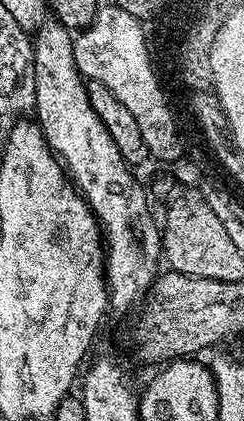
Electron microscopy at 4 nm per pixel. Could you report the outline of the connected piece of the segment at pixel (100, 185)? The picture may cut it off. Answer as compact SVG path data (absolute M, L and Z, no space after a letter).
M49 17L41 24L41 28L35 32L35 36L32 39L34 39L33 43L31 41L31 51L33 47L33 107L37 110L35 122L37 126L41 128L41 132L47 141L47 145L51 150L53 150L53 154L57 156L62 168L67 172L68 178L71 180L73 186L76 187L78 192L83 196L89 210L93 212L98 224L103 228L103 242L107 252L105 257L105 282L109 288L109 307L112 308L112 310L131 310L130 312L132 312L134 308L144 300L145 294L149 291L149 288L153 286L153 281L159 274L157 259L159 263L159 260L163 255L161 231L159 230L158 224L157 227L153 224L153 215L149 212L150 196L147 194L147 187L144 187L144 185L141 184L131 172L129 172L132 171L130 164L126 163L124 157L119 153L119 145L115 145L115 141L111 141L111 133L107 133L107 129L103 125L103 121L99 121L99 117L95 113L95 109L91 109L91 101L85 92L86 80L81 76L79 69L75 65L75 53L73 52L74 36L71 34L70 28L64 27L63 24L58 23L56 19Z

